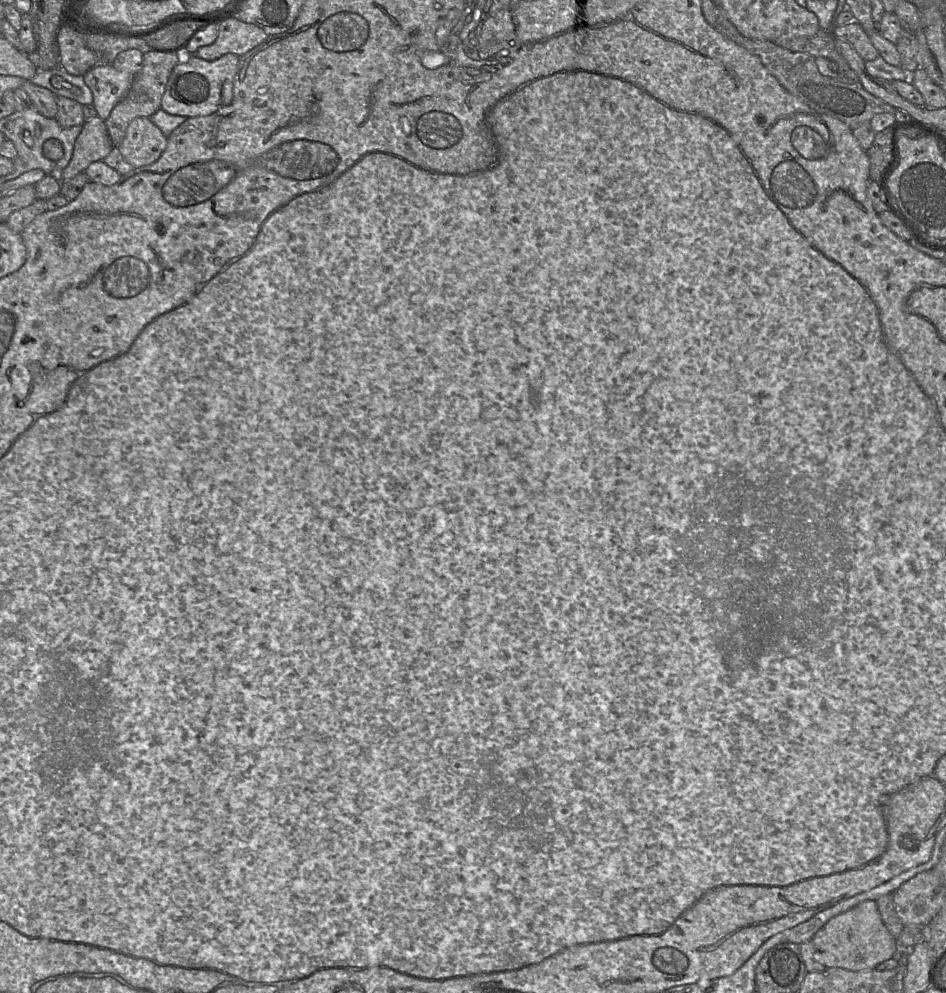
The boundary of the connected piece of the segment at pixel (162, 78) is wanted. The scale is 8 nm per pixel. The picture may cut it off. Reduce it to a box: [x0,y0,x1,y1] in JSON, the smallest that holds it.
[105,50,182,147]

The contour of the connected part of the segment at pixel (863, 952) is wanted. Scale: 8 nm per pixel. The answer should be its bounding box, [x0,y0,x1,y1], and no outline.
[811,900,897,971]

